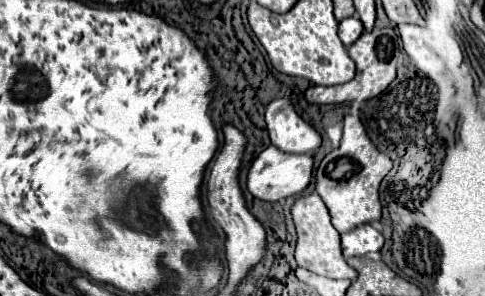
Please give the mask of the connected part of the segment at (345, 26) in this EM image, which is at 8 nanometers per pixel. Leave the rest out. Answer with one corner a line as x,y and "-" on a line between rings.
357,17
343,19
339,23
339,37
341,37
341,41
343,41
345,47
349,47
353,41
357,41
361,33
363,33
363,23

